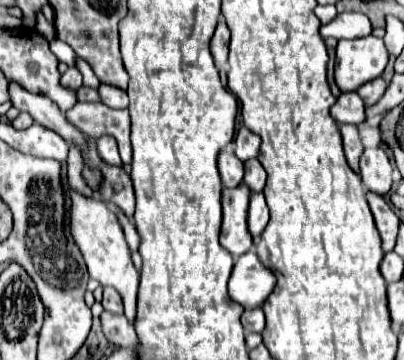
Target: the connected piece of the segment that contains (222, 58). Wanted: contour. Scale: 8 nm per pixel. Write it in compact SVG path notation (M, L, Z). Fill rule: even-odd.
M220 16L214 38L212 38L212 44L210 44L214 62L216 62L218 68L222 68L226 64L226 60L228 60L228 44L230 44L230 30L226 26L226 20Z

